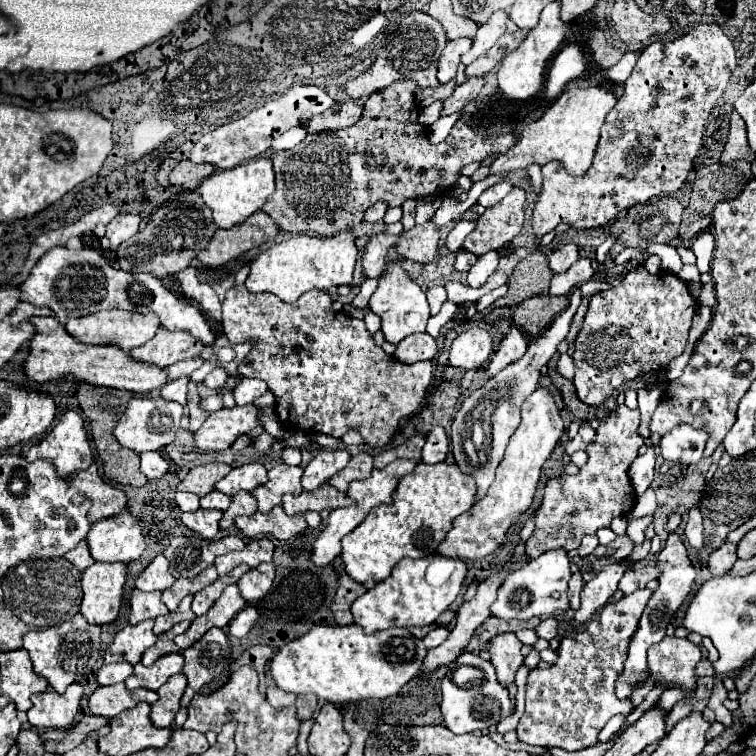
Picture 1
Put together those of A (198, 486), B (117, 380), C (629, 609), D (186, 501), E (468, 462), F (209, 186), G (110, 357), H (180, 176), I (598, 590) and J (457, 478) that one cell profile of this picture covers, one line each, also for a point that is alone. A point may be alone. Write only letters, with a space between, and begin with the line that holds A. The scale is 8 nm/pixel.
A
B G
C
D
E
F
H
I
J

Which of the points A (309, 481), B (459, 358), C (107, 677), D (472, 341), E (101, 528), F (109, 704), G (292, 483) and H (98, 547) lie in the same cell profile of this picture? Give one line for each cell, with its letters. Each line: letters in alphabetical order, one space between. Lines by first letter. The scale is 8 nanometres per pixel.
A
B D
C
E H
F
G

